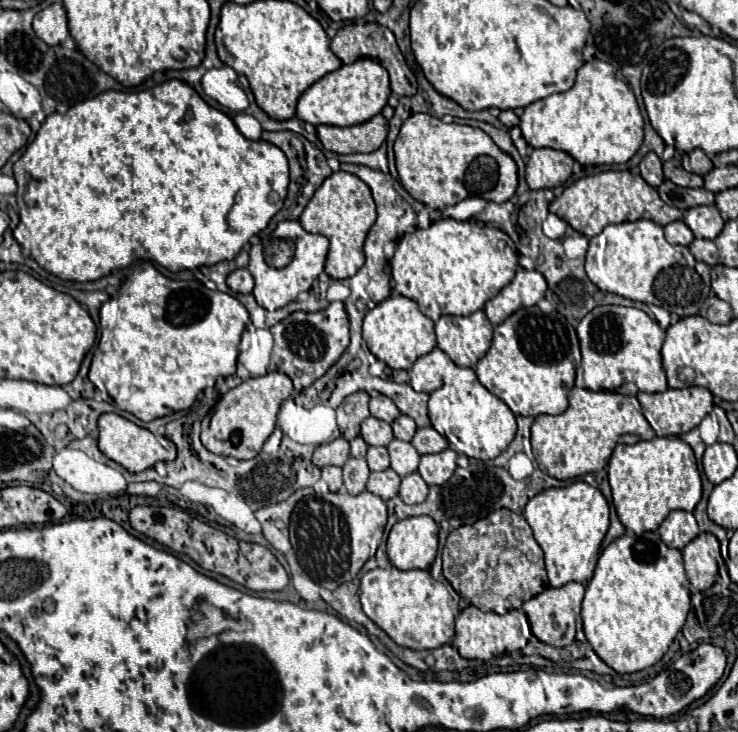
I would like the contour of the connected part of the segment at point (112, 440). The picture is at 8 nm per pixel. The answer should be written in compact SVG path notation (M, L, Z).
M101 414L98 418L98 439L97 444L99 450L115 460L117 464L121 464L123 468L127 468L129 472L143 472L147 468L151 468L155 462L173 461L177 456L177 449L173 442L167 438L153 436L149 430L129 422L127 418L119 416L119 414Z

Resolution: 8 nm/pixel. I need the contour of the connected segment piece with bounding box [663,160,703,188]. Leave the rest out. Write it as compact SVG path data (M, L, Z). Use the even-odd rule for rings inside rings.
M673 160L669 162L663 162L663 172L665 172L665 178L671 180L673 184L677 186L689 186L689 188L699 188L703 186L703 178L699 174L693 174L693 172L685 172L681 166L677 166Z

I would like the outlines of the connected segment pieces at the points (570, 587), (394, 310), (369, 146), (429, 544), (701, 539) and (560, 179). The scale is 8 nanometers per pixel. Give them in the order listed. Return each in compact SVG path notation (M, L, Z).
M569 582L559 588L547 588L545 592L537 594L535 598L523 604L523 612L527 614L531 632L549 646L565 648L575 640L575 614L579 614L585 594L585 586L579 582Z
M391 296L367 312L363 320L363 340L369 350L393 370L409 370L419 356L437 346L433 320L421 314L419 306L405 296Z
M383 114L373 116L371 120L339 128L339 126L317 126L317 136L325 150L337 154L353 154L353 152L373 152L387 138L387 120Z
M429 516L399 520L387 538L387 554L399 570L429 570L437 556L439 526Z
M701 532L695 540L691 540L683 550L683 560L685 560L685 572L691 582L691 586L699 592L711 588L717 576L717 562L711 556L711 546Z
M537 148L527 160L527 184L533 190L561 186L573 168L573 158L567 152L553 148Z

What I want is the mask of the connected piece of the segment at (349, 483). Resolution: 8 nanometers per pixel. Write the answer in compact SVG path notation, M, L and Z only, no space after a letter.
M349 458L343 466L343 486L349 494L359 494L365 490L369 478L369 466L365 458Z

